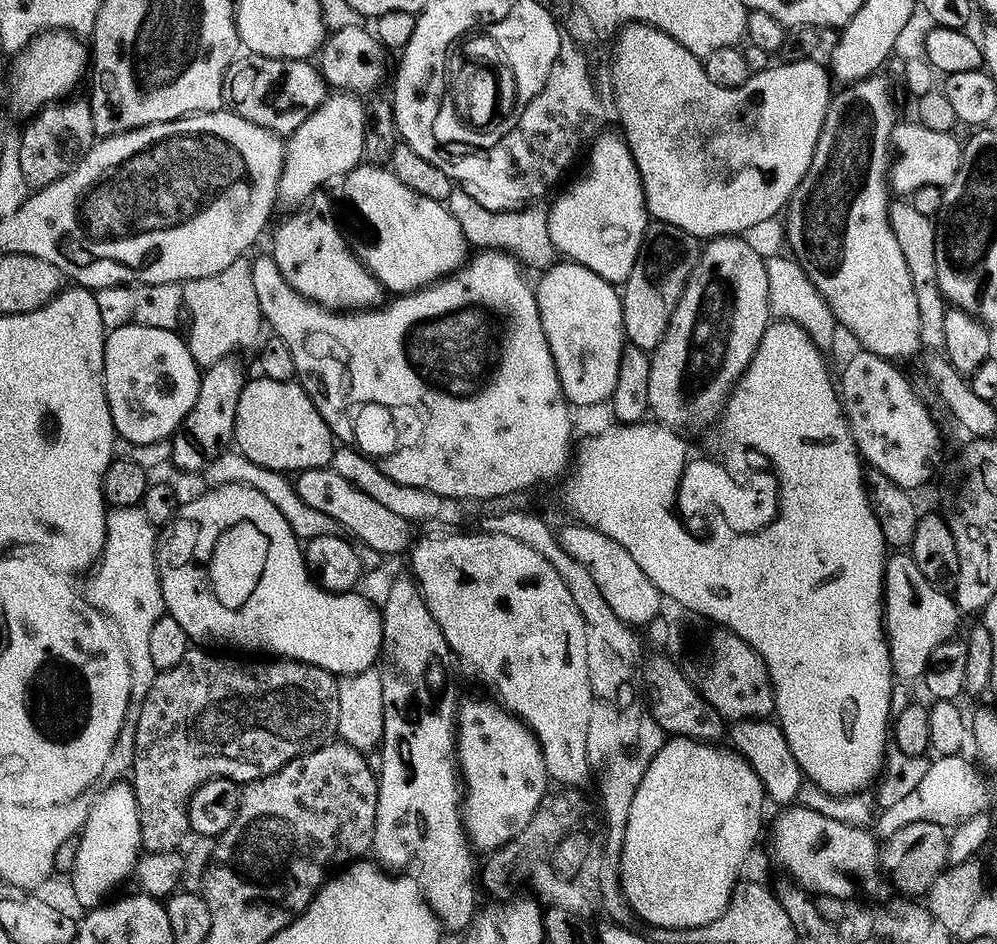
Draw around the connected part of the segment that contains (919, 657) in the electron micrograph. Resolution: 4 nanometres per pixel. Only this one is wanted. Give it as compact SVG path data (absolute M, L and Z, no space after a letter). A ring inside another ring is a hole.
M896 550L884 562L884 635L892 674L897 681L919 681L924 675L930 650L953 639L958 609L947 591L929 582L918 570L918 562L907 551Z

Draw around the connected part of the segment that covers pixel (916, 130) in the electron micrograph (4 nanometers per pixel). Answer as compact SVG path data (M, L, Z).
M915 122L897 123L892 131L890 145L890 163L888 165L888 182L891 191L897 197L907 197L922 186L934 186L943 189L954 178L960 165L961 141L955 140L952 132L930 130Z

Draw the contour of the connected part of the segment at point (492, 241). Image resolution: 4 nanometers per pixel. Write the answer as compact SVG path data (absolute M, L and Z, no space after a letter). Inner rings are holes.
M459 186L453 187L446 201L448 213L456 219L458 226L462 226L462 234L473 249L506 252L528 270L550 268L558 256L550 238L548 208L539 208L540 206L539 203L533 202L509 212L486 210L486 206L474 202L474 198L470 198L470 194L466 194Z

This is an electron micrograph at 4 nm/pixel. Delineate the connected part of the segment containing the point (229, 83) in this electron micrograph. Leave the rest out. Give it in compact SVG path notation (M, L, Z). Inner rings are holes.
M237 55L226 77L226 104L231 111L238 113L246 122L254 122L254 126L262 126L276 133L281 138L292 135L310 114L318 110L330 95L329 85L324 83L324 76L315 63L308 60L283 60L269 56Z

